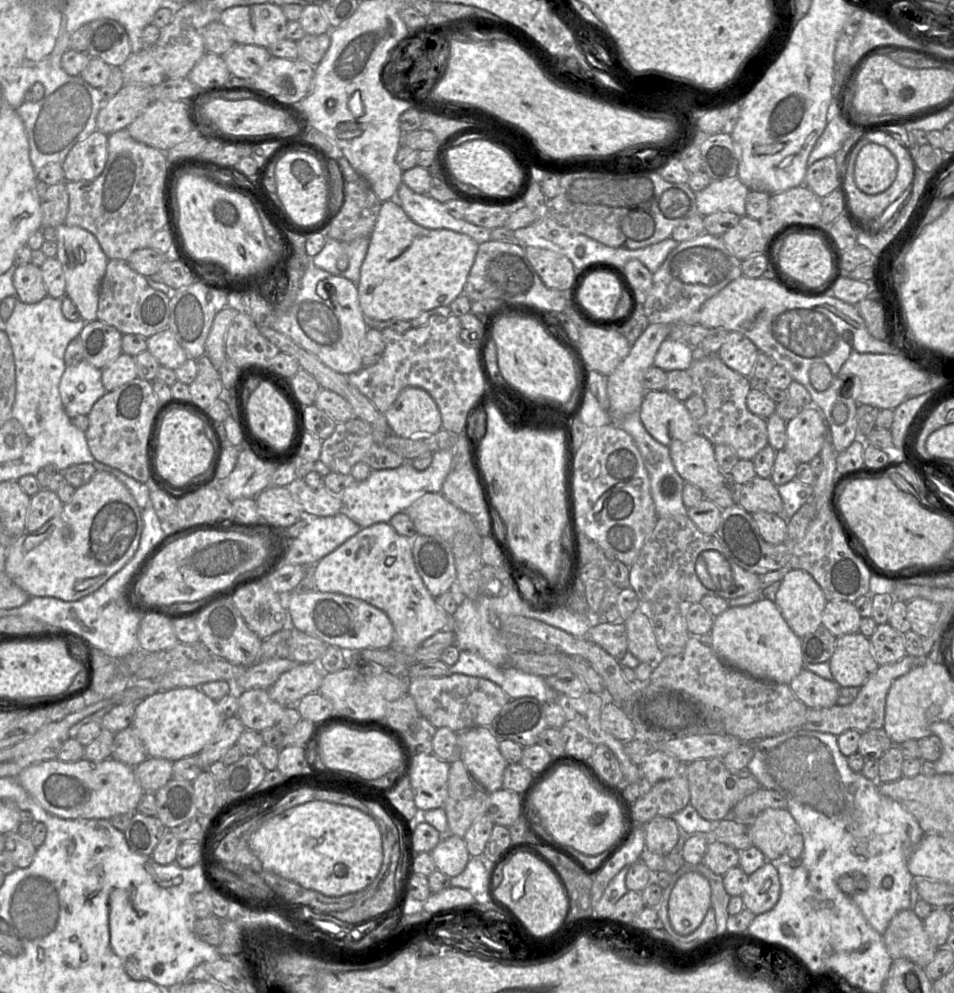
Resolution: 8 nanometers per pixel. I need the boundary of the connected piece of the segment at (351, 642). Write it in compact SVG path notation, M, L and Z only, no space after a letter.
M296 590L289 595L280 595L280 596L284 597L286 607L287 607L288 613L290 615L291 627L293 627L294 629L299 630L301 632L307 633L311 636L315 636L315 637L321 639L322 641L324 641L327 645L332 645L332 646L338 647L340 649L344 650L345 652L359 652L363 649L388 649L393 645L394 627L393 627L391 620L389 619L389 617L387 616L387 614L385 612L383 612L379 608L377 608L363 600L353 598L350 596L346 596L343 594L320 592L318 590Z

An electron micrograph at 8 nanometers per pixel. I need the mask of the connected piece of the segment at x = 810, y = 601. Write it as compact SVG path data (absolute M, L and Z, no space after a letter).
M792 569L784 575L775 600L786 623L800 639L822 625L826 603L817 582L801 569Z

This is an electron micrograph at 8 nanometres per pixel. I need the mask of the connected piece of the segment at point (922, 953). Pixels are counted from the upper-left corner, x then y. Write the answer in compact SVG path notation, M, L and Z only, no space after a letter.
M913 909L901 910L894 915L883 934L886 949L893 960L907 959L925 968L938 948L925 931Z

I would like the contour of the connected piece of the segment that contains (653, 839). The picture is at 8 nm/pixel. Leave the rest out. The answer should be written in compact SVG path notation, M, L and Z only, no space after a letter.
M655 816L645 824L646 849L667 855L677 844L680 827L670 816Z

